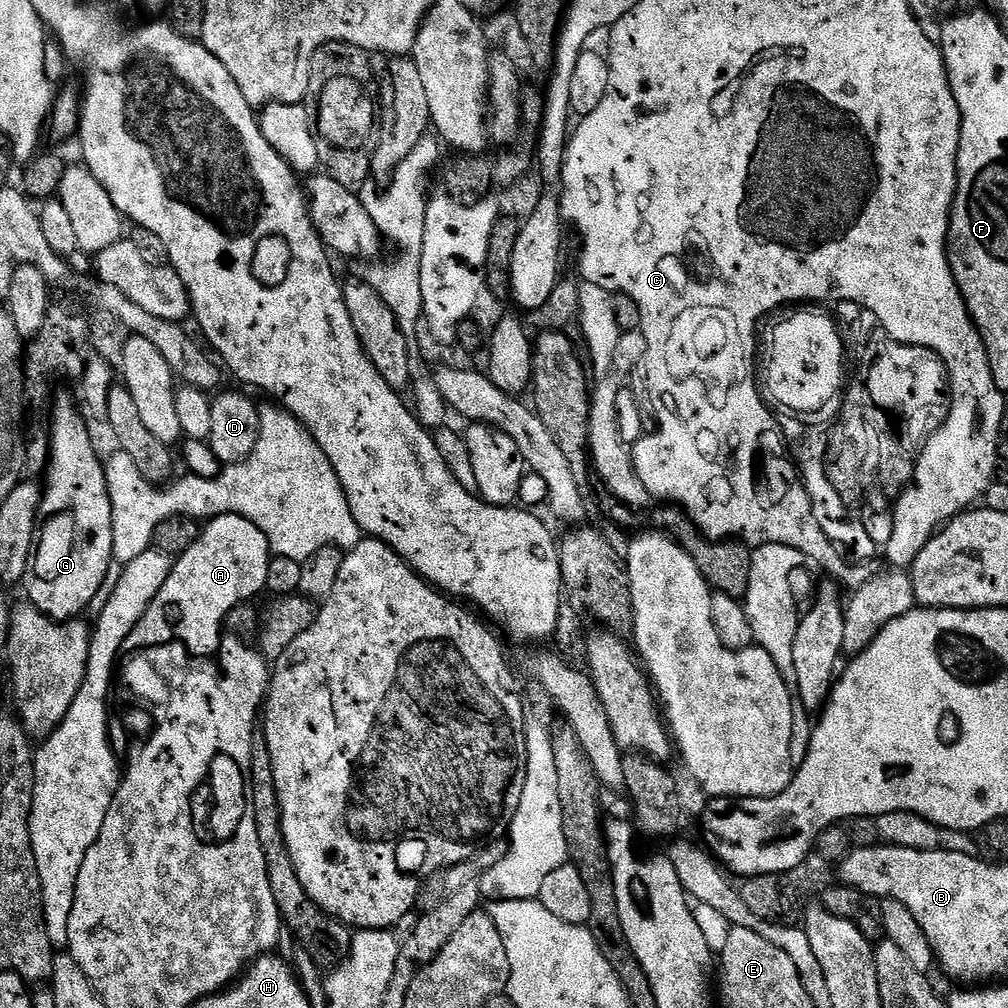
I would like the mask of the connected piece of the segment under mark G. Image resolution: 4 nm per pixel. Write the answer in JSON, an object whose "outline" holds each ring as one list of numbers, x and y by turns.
{"outline":[[68,396,56,400,56,413,50,427,50,459,46,467,48,481,43,481,40,497,42,527,38,543,28,565,23,587,28,587,27,599,51,620,77,619,88,603,100,592,108,567,114,564,112,551,111,500,102,456,92,445,88,433,89,421,80,417]]}

